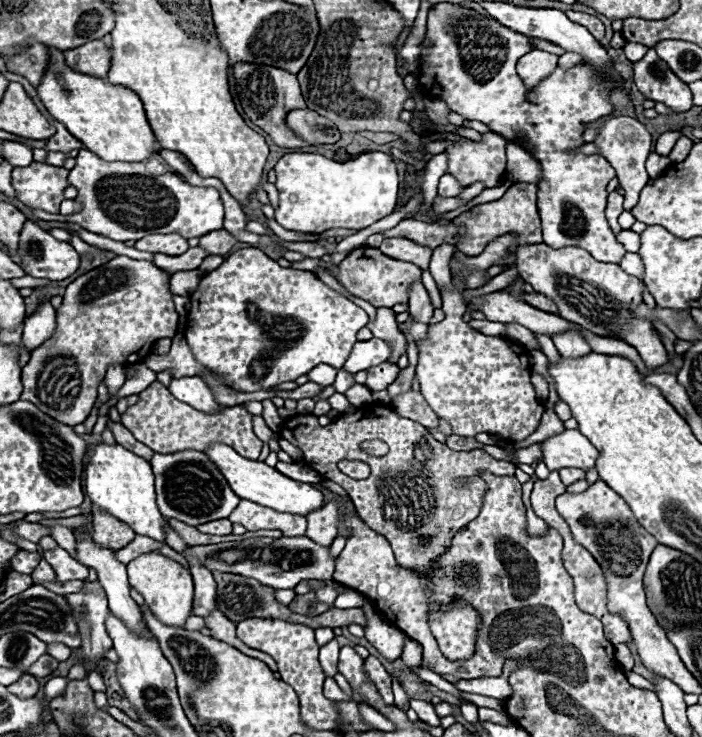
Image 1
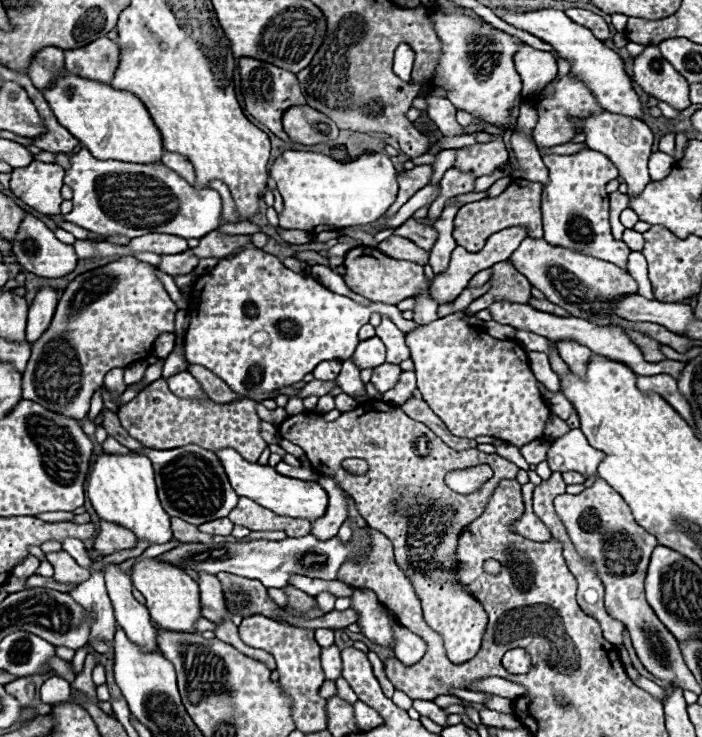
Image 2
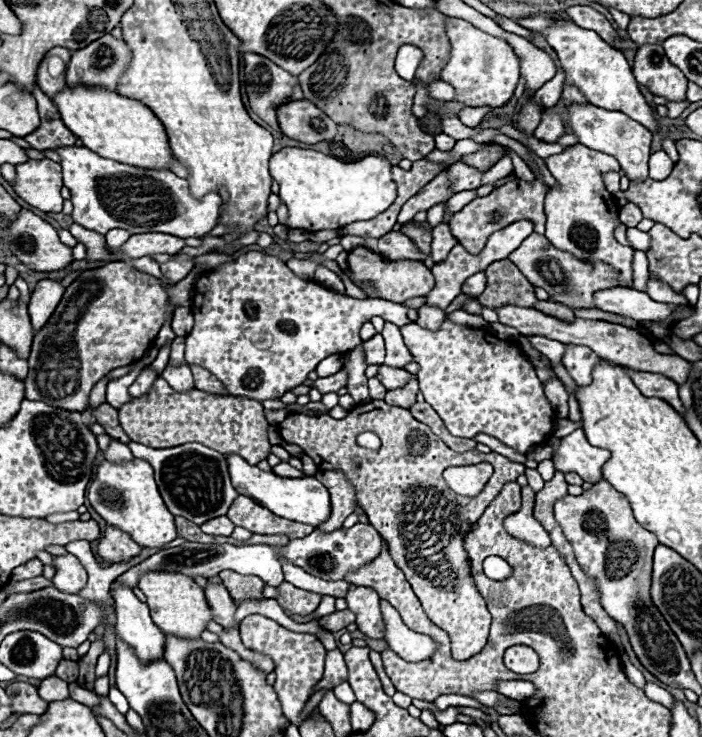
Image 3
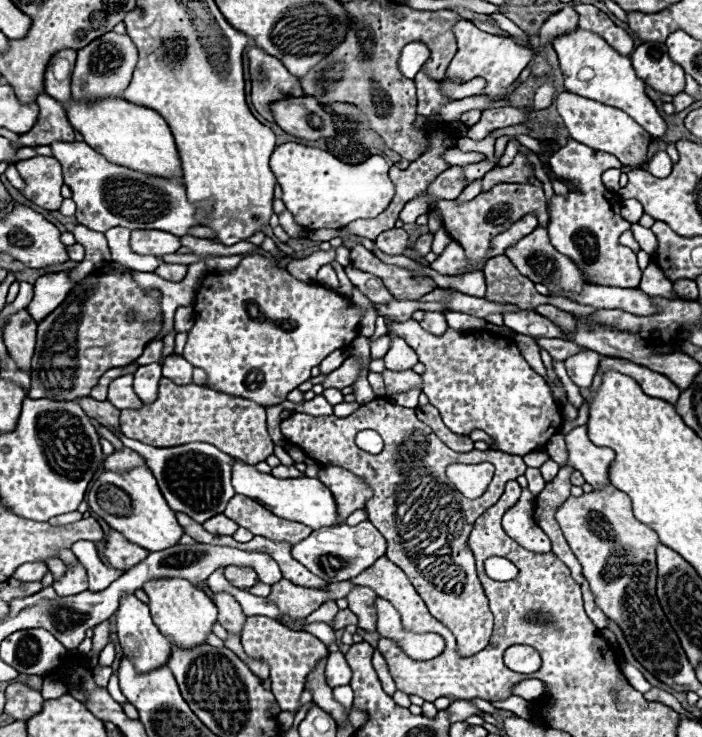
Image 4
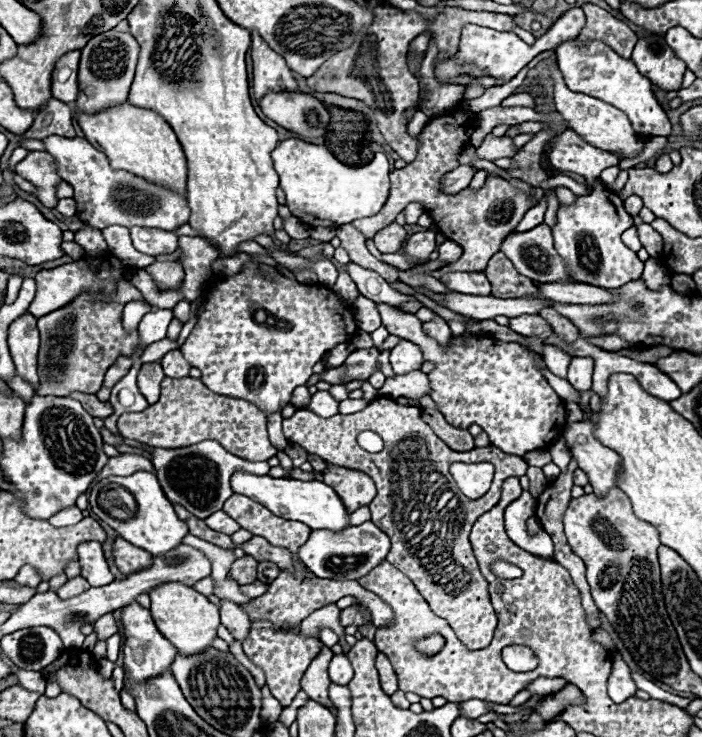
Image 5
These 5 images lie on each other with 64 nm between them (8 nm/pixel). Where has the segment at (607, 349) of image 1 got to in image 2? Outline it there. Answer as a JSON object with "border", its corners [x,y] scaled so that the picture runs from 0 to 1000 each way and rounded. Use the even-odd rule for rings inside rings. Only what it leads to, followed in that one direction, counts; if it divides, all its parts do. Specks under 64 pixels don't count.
{"border":[[[707,410],[701,415],[695,415],[698,426],[701,426],[701,434],[712,437],[712,440],[724,440],[724,442],[732,442],[732,445],[744,445],[744,448],[752,448],[752,450],[761,450],[761,453],[769,453],[781,461],[821,461],[832,469],[838,469],[846,480],[852,483],[863,483],[863,486],[872,486],[872,488],[880,488],[880,491],[889,491],[892,497],[897,497],[909,510],[932,510],[932,507],[946,507],[952,505],[957,513],[966,513],[969,505],[974,502],[974,491],[963,491],[963,488],[943,488],[943,491],[934,491],[934,494],[926,494],[917,488],[915,483],[915,475],[883,448],[883,445],[852,445],[846,440],[840,440],[838,434],[823,434],[823,431],[801,431],[801,429],[789,429],[789,426],[778,426],[778,423],[769,423],[764,418],[758,418],[755,412],[732,412],[732,410]]]}

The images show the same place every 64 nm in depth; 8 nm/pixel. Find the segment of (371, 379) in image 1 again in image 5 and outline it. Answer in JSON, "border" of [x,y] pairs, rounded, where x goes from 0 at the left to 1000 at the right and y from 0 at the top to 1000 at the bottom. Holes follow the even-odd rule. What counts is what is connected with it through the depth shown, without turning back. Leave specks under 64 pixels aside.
{"border":[[[601,505],[561,507],[558,513],[550,513],[550,521],[538,529],[538,537],[553,537],[558,543],[570,537],[601,540],[607,535],[613,535],[613,524],[610,524],[610,510]]]}

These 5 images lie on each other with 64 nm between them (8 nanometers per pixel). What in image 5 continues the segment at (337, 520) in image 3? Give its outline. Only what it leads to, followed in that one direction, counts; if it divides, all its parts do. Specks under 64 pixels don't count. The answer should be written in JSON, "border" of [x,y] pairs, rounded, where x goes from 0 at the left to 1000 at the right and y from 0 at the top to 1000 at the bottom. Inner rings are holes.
{"border":[[[473,632],[459,640],[459,646],[470,662],[479,662],[479,670],[484,673],[484,678],[490,678],[496,695],[524,687],[536,673],[536,659],[519,640]]]}

